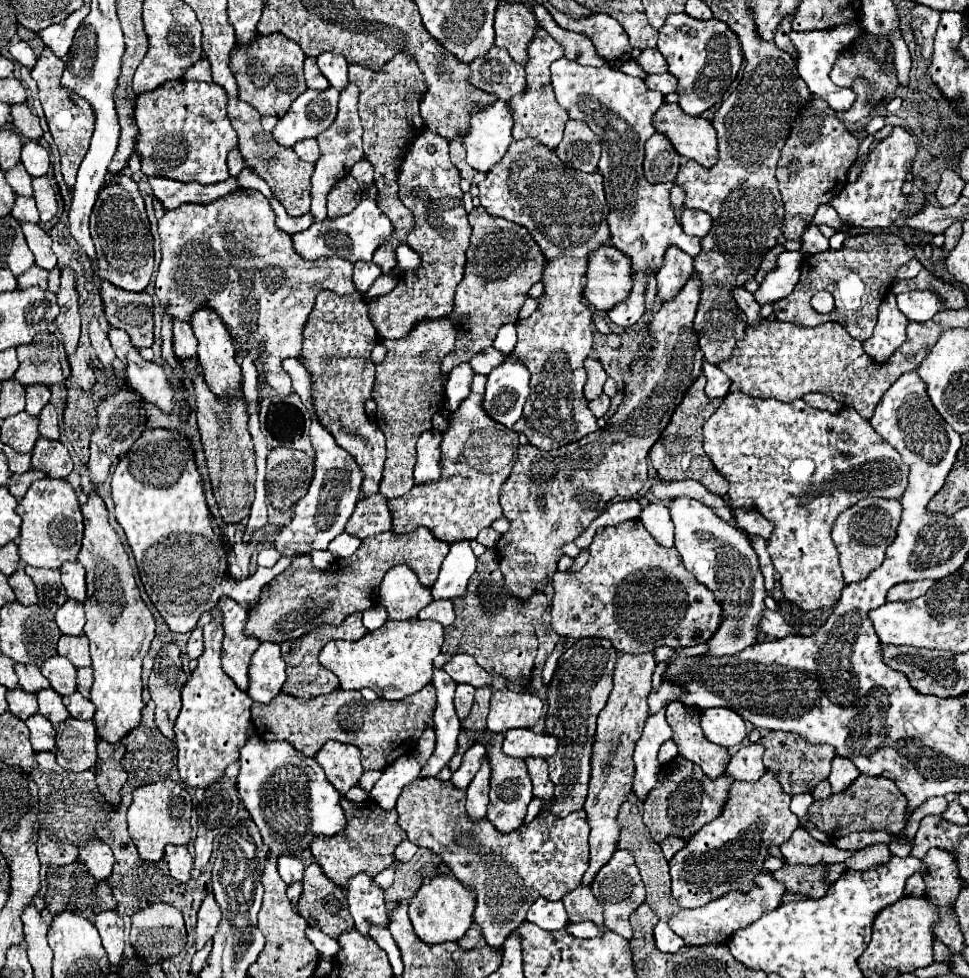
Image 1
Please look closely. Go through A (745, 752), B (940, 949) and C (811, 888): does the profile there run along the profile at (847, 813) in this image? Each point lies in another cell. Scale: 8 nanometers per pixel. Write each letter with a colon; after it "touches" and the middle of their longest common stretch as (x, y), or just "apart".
A: apart
B: apart
C: apart

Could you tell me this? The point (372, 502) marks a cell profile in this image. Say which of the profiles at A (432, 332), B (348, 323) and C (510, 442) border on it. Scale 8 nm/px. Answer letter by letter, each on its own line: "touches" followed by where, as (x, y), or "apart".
A: touches (383, 494)
B: touches (370, 495)
C: touches (391, 514)

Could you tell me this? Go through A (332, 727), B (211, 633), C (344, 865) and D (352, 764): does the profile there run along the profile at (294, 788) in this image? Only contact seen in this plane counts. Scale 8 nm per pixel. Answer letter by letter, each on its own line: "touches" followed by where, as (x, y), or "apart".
A: touches (287, 743)
B: touches (241, 748)
C: touches (338, 831)
D: touches (326, 777)

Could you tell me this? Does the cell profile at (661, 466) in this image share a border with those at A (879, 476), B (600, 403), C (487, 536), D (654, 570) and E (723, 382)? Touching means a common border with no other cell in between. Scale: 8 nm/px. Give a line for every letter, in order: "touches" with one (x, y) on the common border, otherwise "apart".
A: touches (709, 456)
B: apart
C: apart
D: apart
E: touches (705, 390)

